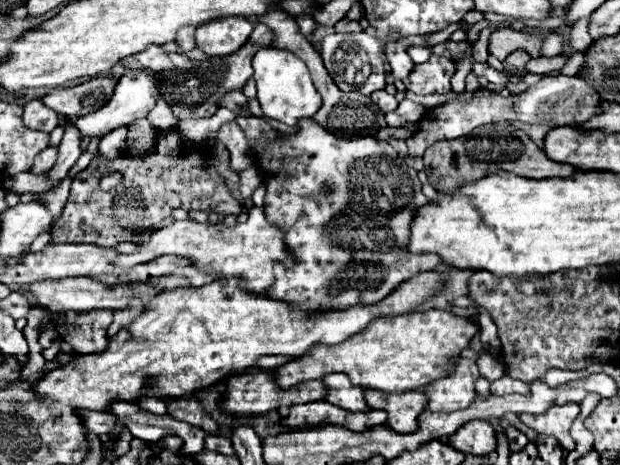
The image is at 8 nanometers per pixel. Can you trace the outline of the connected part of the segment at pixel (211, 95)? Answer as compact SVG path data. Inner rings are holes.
M257 23L251 37L247 39L247 43L225 57L211 57L209 61L197 63L197 69L191 73L183 73L179 69L171 69L171 71L163 71L159 73L161 81L161 93L163 99L169 103L169 107L173 109L177 119L187 119L187 117L211 117L217 111L215 101L225 95L231 89L241 89L245 85L245 81L253 75L253 67L251 67L251 59L257 53L257 49L271 45L273 41L273 31L269 31L269 27L265 27L263 23Z

